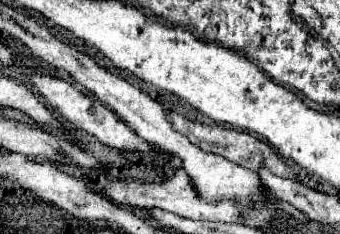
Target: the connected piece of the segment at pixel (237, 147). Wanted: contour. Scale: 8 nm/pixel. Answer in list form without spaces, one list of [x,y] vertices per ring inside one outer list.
[[[172,112],[168,114],[174,128],[180,130],[184,136],[188,136],[188,140],[196,146],[200,146],[204,152],[212,152],[212,154],[218,154],[218,156],[224,156],[226,160],[230,162],[236,162],[238,166],[244,166],[248,170],[254,170],[258,172],[260,168],[266,168],[270,170],[274,176],[284,176],[284,178],[290,178],[290,180],[298,180],[298,176],[294,174],[294,170],[262,140],[258,140],[256,136],[248,134],[248,132],[240,132],[240,130],[228,130],[228,128],[220,128],[220,126],[206,126],[206,124],[200,124],[200,122],[192,122],[188,118],[184,118],[182,114],[178,112]]]

